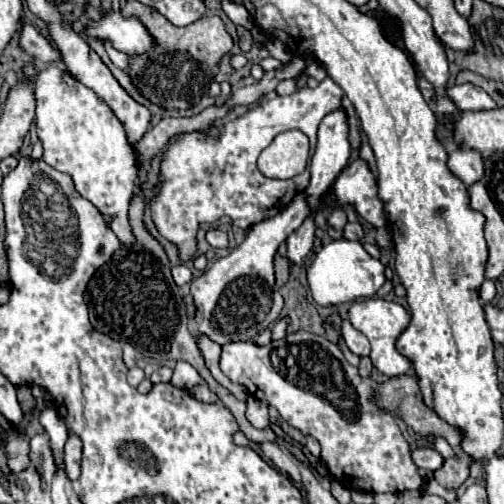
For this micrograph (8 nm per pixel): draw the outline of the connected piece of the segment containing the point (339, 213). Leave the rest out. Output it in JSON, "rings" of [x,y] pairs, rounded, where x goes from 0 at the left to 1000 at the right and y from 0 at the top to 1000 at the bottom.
{"rings":[[[661,411],[661,415],[657,415],[657,427],[653,427],[649,438],[653,438],[657,450],[665,450],[665,454],[681,454],[685,442],[688,442],[688,427],[685,427],[685,419],[681,419],[677,411]]]}

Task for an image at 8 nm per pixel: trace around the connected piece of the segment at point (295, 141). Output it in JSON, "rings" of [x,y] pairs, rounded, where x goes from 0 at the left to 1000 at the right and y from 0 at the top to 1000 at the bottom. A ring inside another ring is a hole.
{"rings":[[[562,260],[510,317],[512,335],[534,355],[577,355],[609,331],[613,276],[601,260]]]}

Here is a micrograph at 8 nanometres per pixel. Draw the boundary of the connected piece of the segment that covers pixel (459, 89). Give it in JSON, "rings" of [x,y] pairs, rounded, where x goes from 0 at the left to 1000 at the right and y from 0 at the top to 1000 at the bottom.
{"rings":[[[931,165],[891,173],[887,185],[907,204],[907,212],[919,220],[966,220],[966,216],[986,212],[986,204],[978,200],[974,188],[966,188],[954,173],[942,173]]]}

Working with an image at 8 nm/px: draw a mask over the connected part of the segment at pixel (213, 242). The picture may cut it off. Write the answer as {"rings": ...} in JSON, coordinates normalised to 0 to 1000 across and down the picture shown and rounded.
{"rings":[[[419,454],[411,458],[411,478],[419,490],[435,490],[435,494],[450,494],[454,478],[450,478],[450,462],[435,458],[435,454]]]}

